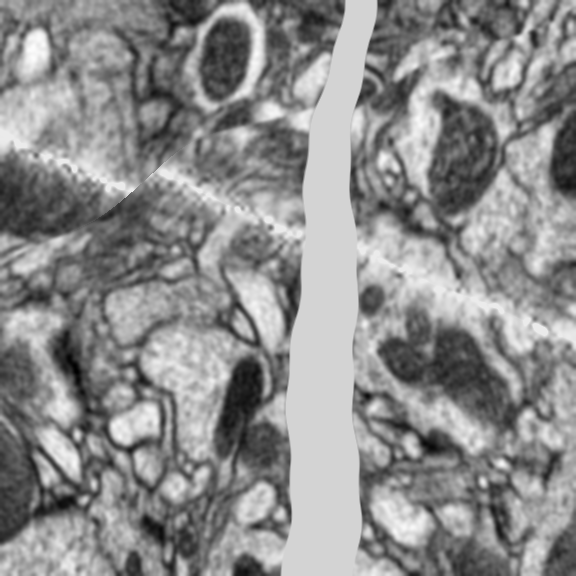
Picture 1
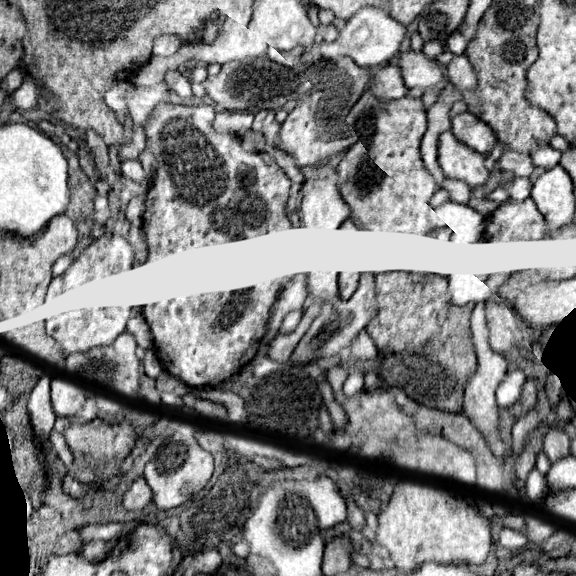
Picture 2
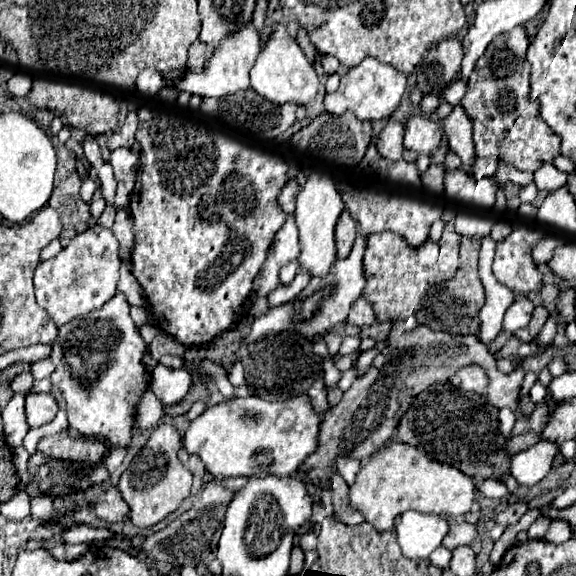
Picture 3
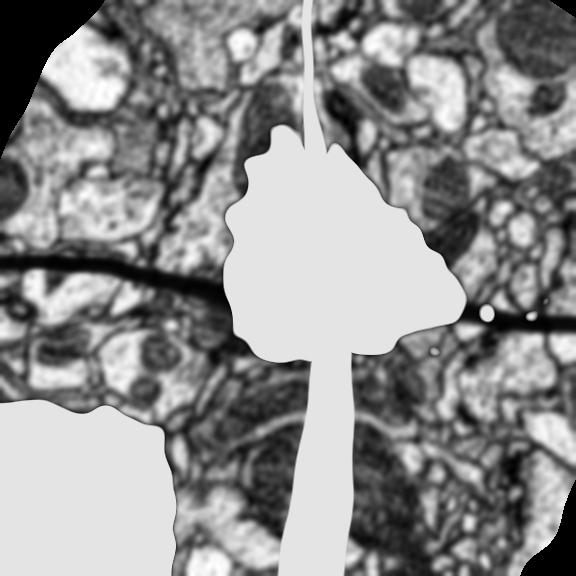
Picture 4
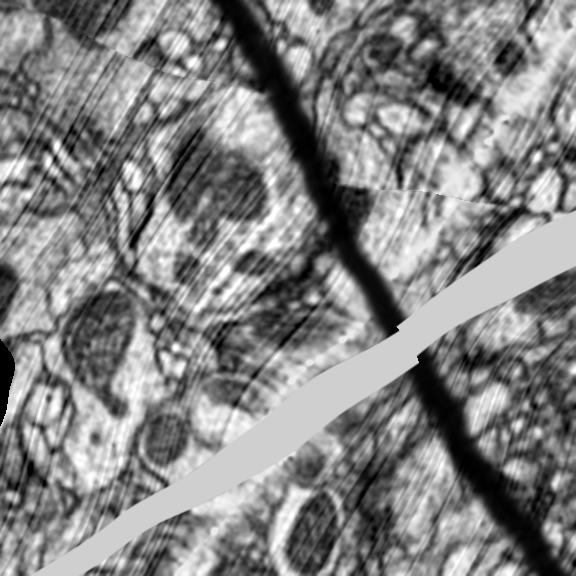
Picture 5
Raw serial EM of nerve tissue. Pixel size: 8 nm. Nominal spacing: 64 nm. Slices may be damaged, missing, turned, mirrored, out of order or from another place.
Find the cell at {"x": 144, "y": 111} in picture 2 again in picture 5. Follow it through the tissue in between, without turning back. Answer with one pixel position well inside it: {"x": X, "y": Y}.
{"x": 166, "y": 109}

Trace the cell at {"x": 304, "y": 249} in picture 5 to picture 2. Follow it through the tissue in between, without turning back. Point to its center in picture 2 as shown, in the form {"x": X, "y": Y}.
{"x": 205, "y": 180}

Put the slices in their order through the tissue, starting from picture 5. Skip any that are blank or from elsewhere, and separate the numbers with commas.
5, 1, 4, 3, 2

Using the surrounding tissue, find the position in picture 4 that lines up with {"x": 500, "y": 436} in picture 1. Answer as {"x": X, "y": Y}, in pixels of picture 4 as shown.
{"x": 281, "y": 81}

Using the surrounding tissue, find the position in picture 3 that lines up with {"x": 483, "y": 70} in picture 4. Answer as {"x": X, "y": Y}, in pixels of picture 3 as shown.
{"x": 307, "y": 36}

